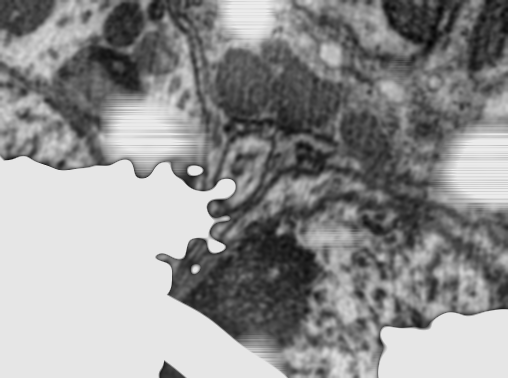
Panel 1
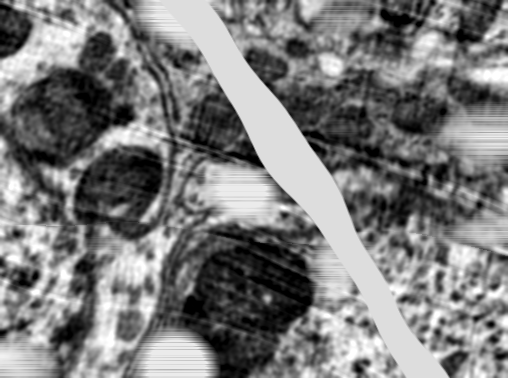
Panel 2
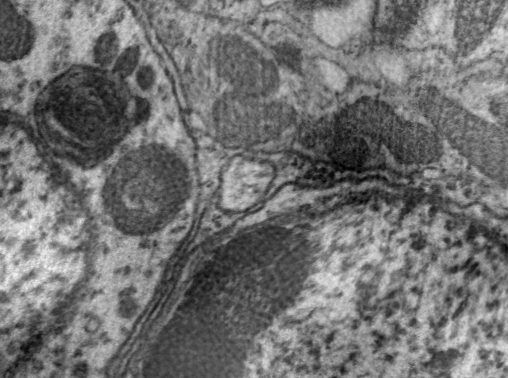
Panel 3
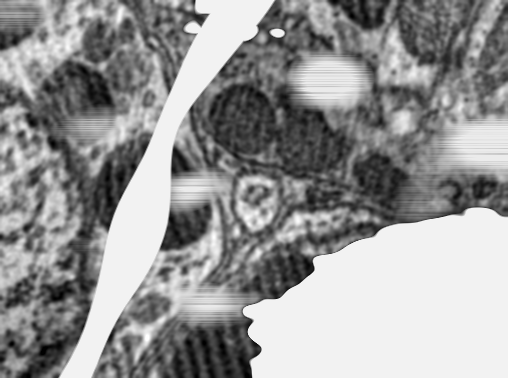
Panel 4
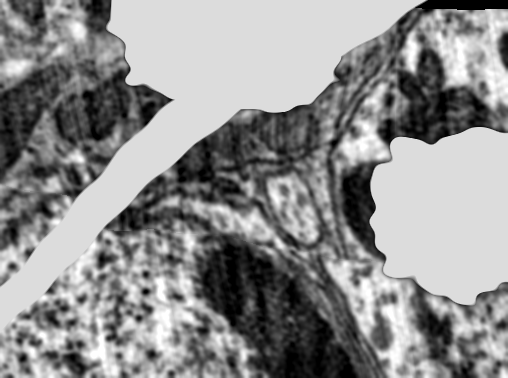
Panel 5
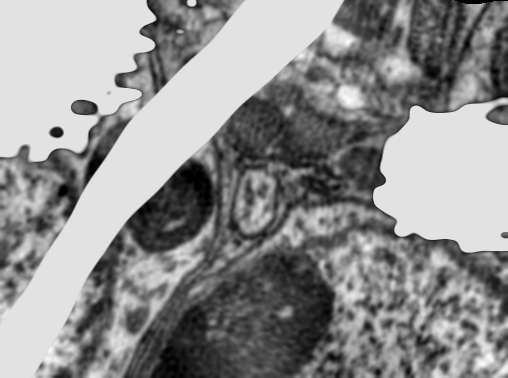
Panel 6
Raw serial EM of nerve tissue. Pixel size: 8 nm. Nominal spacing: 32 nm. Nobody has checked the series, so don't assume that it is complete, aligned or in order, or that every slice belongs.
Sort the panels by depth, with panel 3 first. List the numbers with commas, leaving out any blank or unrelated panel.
3, 5, 2, 6, 1, 4

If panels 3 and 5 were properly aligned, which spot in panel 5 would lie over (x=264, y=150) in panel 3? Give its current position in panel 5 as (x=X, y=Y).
(x=272, y=157)

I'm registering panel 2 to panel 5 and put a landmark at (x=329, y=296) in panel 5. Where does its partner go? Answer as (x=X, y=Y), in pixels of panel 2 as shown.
(x=175, y=267)

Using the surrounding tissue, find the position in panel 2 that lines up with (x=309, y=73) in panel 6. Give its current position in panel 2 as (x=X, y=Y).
(x=291, y=46)

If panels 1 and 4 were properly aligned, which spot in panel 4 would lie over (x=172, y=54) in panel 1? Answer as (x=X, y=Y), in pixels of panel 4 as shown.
(x=143, y=71)

